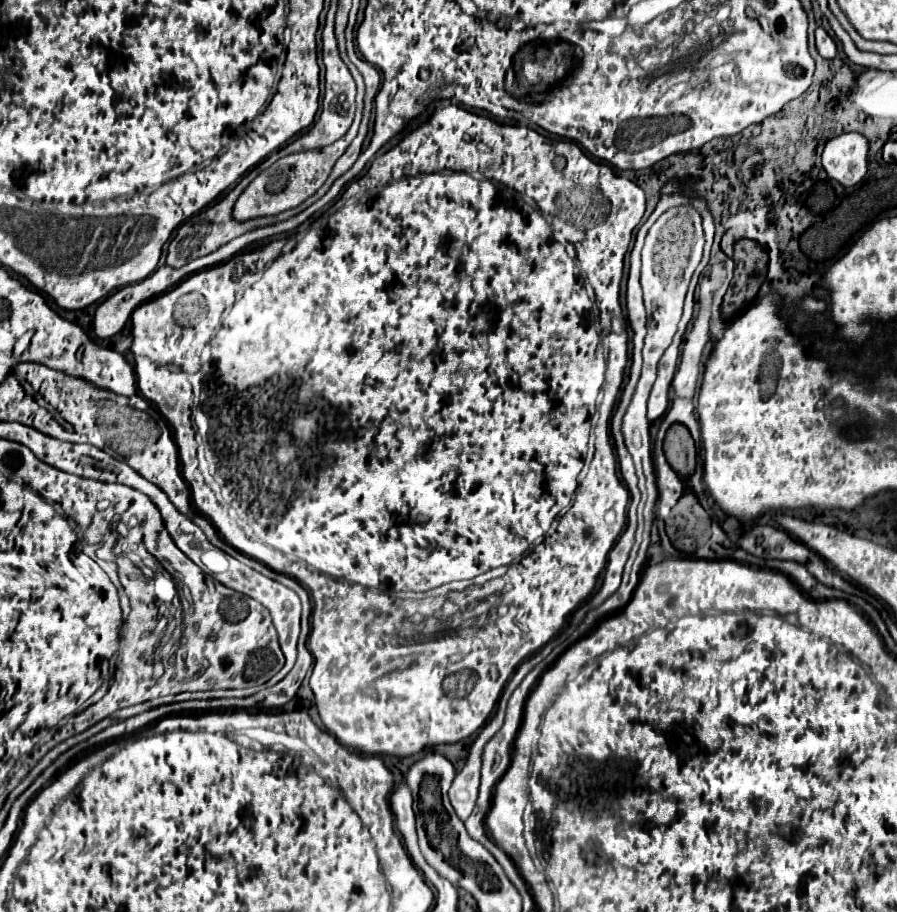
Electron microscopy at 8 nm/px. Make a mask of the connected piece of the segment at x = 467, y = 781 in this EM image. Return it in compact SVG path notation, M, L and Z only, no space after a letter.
M458 772L448 798L450 804L454 806L456 814L460 816L460 820L466 820L476 804L476 796L478 796L478 784L480 784L480 772Z

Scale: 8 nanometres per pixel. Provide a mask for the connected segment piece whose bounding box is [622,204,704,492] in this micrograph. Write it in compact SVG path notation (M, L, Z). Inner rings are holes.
M680 204L670 210L666 210L650 228L644 248L642 248L642 290L644 290L644 304L648 310L648 334L644 342L644 366L642 376L636 386L634 398L630 402L630 408L622 420L622 432L626 438L628 452L634 458L636 474L640 478L640 490L644 492L646 476L642 466L644 452L650 452L650 422L646 418L646 402L652 390L652 384L656 380L656 364L668 344L672 342L672 336L676 332L676 324L682 316L682 304L684 296L692 278L692 272L702 260L702 246L704 246L704 230L702 230L702 216L692 204Z

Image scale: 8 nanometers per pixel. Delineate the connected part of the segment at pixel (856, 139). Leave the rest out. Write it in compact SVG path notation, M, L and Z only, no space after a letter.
M858 132L840 134L822 152L822 166L830 180L850 188L868 172L868 140Z

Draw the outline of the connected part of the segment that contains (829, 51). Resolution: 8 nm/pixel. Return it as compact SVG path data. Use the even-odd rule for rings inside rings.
M822 26L816 28L816 48L822 58L836 58L836 44Z

